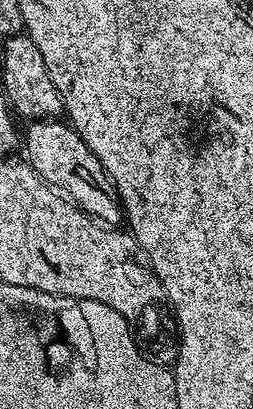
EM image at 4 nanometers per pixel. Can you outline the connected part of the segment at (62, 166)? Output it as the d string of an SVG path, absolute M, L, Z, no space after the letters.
M58 118L35 120L24 132L25 159L34 168L34 173L45 180L51 188L61 190L73 200L82 211L105 222L110 226L123 223L122 203L118 200L118 192L113 182L106 177L104 166L88 150L88 146L80 138L80 134L69 123Z

